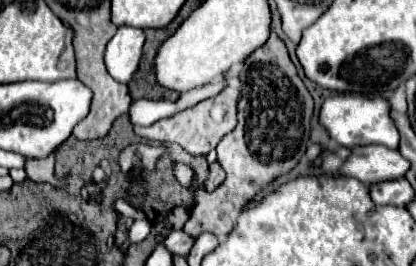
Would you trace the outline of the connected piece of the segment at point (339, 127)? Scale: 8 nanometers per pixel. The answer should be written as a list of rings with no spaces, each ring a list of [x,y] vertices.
[[[334,95],[328,97],[320,107],[320,125],[328,131],[330,139],[334,139],[342,147],[356,145],[386,145],[388,149],[398,149],[398,127],[390,117],[390,101],[386,97],[354,97],[354,95]]]

